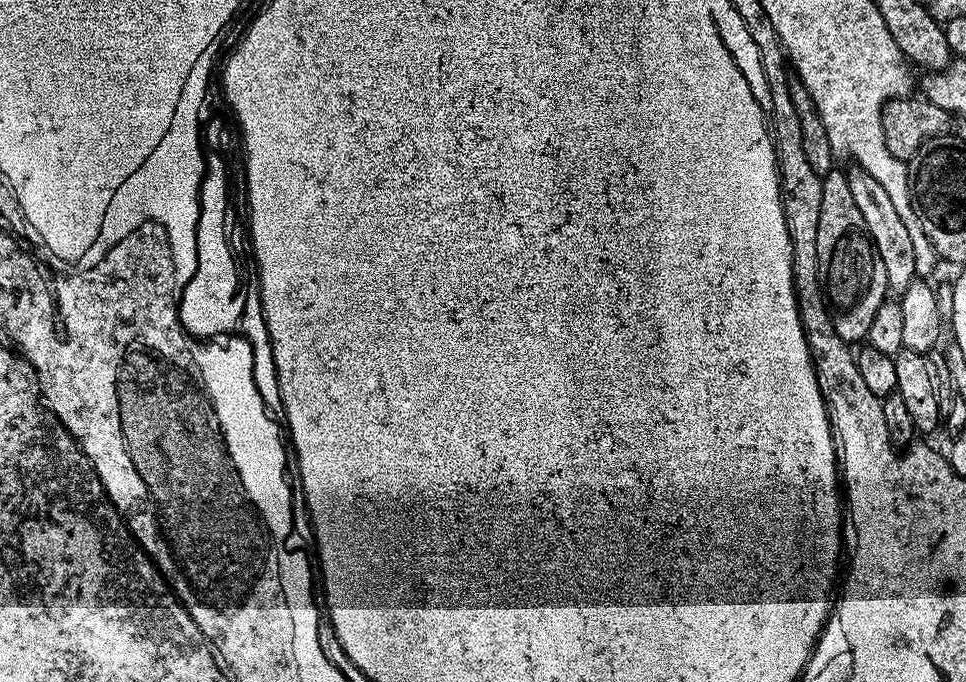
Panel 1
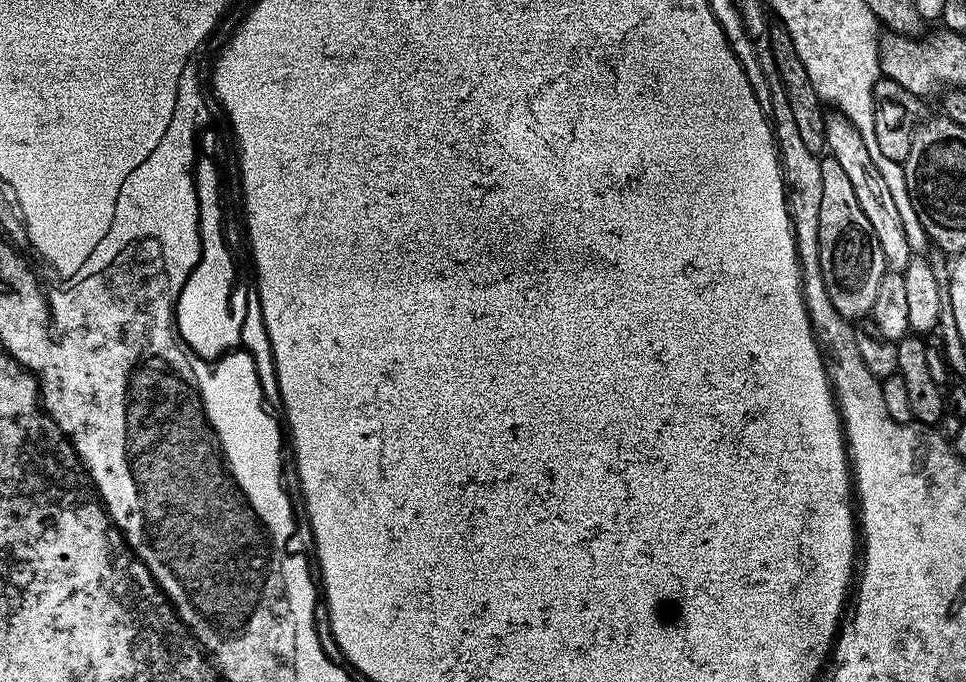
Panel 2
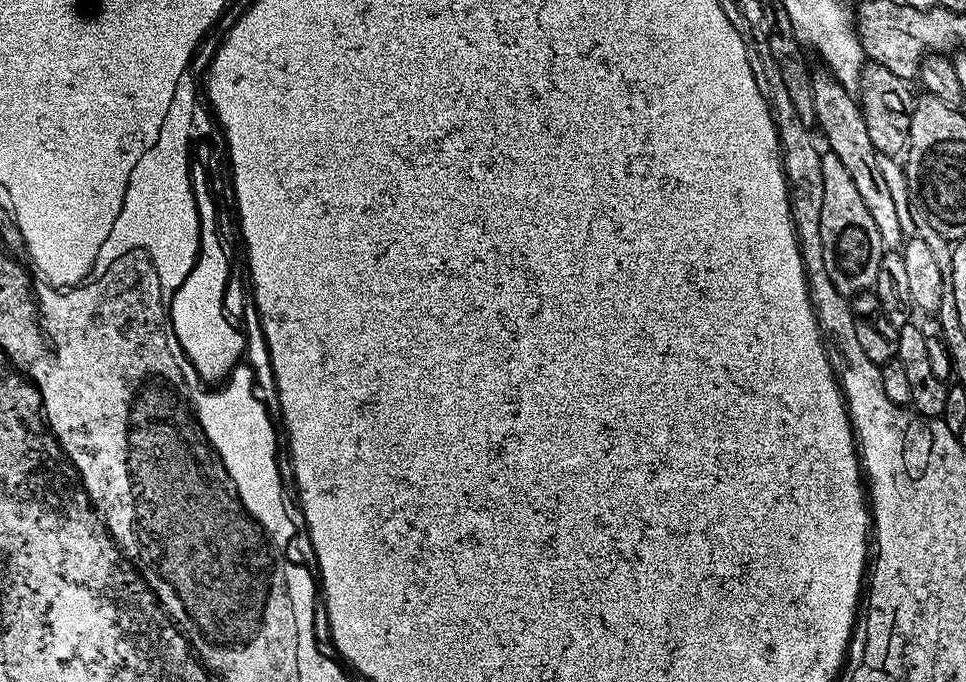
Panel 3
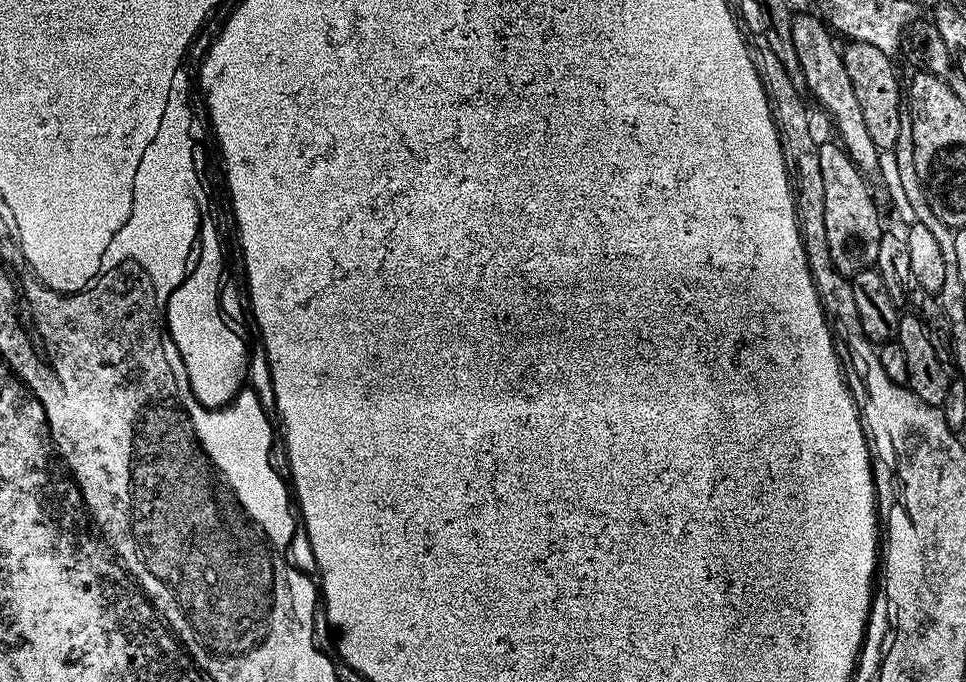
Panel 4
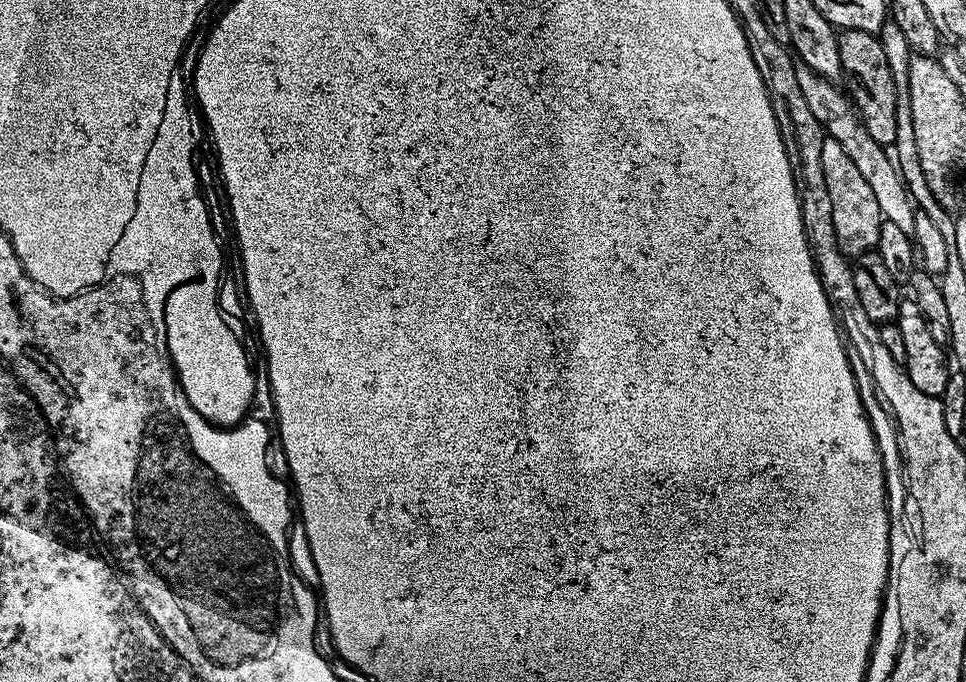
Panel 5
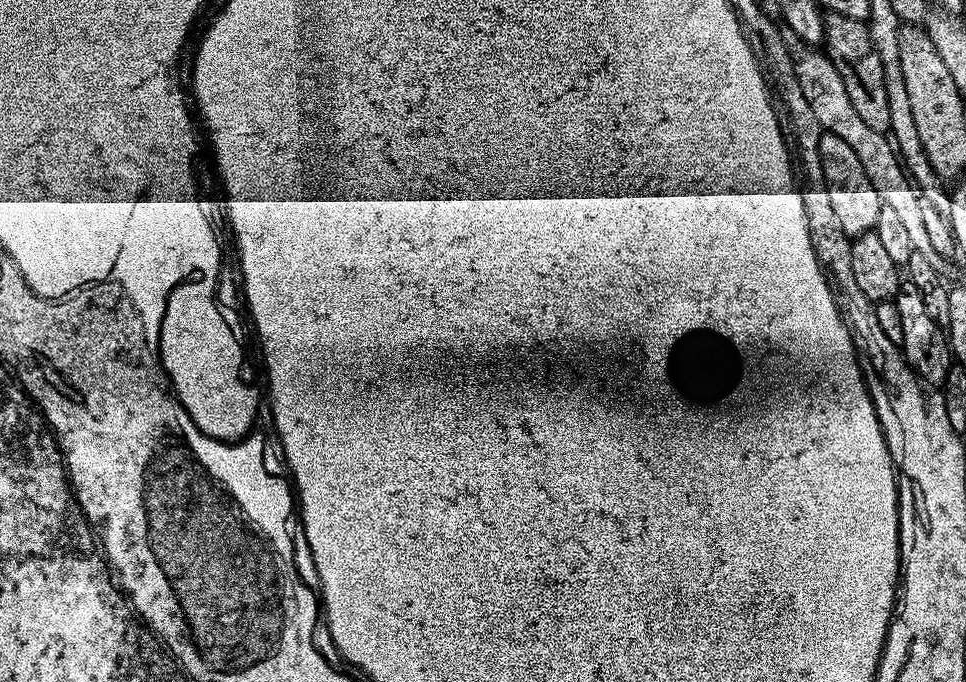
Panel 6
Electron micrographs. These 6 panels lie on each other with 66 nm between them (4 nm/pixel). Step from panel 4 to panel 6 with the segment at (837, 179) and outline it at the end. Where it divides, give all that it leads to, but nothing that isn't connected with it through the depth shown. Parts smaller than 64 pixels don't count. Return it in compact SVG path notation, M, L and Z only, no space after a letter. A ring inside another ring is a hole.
M821 131L818 154L822 158L826 194L830 194L830 206L834 206L834 214L838 217L842 230L846 230L846 234L850 238L861 236L863 232L873 231L880 213L880 196L862 168L861 159L854 154L853 147L845 139L838 138L838 135Z

